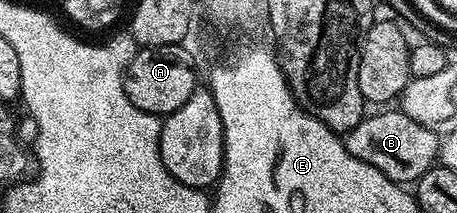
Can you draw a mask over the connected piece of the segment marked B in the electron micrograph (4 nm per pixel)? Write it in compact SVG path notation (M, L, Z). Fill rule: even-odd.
M389 107L384 111L373 112L366 115L354 129L344 134L343 140L347 151L351 151L355 159L363 159L363 163L371 163L371 167L383 171L383 175L398 183L415 183L428 169L438 164L438 134L415 123L415 119L411 119L396 108Z

